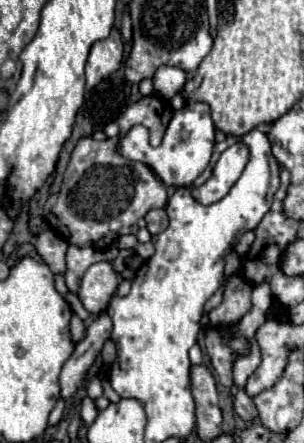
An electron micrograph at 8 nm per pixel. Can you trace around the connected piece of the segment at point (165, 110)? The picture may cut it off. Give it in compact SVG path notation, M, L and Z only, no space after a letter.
M158 95L142 97L120 115L118 119L120 135L124 137L124 133L128 133L128 129L132 129L134 125L144 125L150 131L150 145L158 147L166 133L170 115L172 115L170 105L162 101Z

